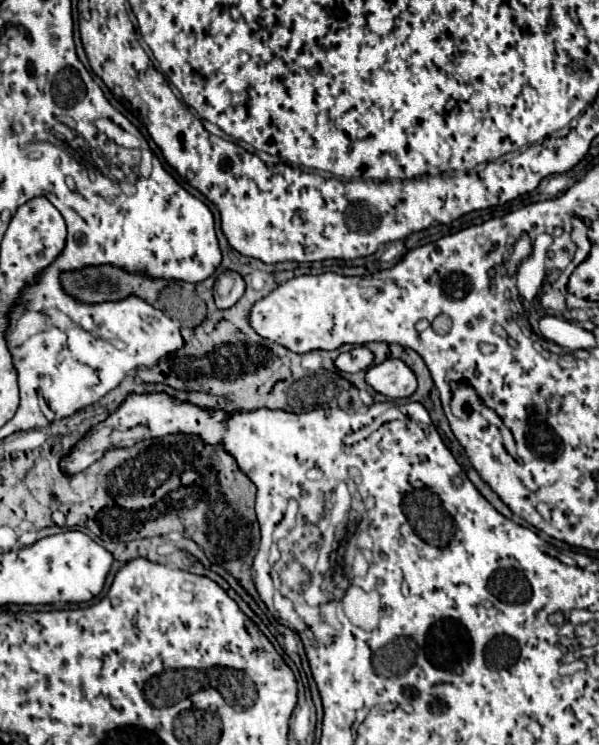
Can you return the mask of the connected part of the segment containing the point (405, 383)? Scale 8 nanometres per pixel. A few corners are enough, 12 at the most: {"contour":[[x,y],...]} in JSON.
{"contour":[[401,359],[371,365],[365,383],[391,399],[417,389]]}

